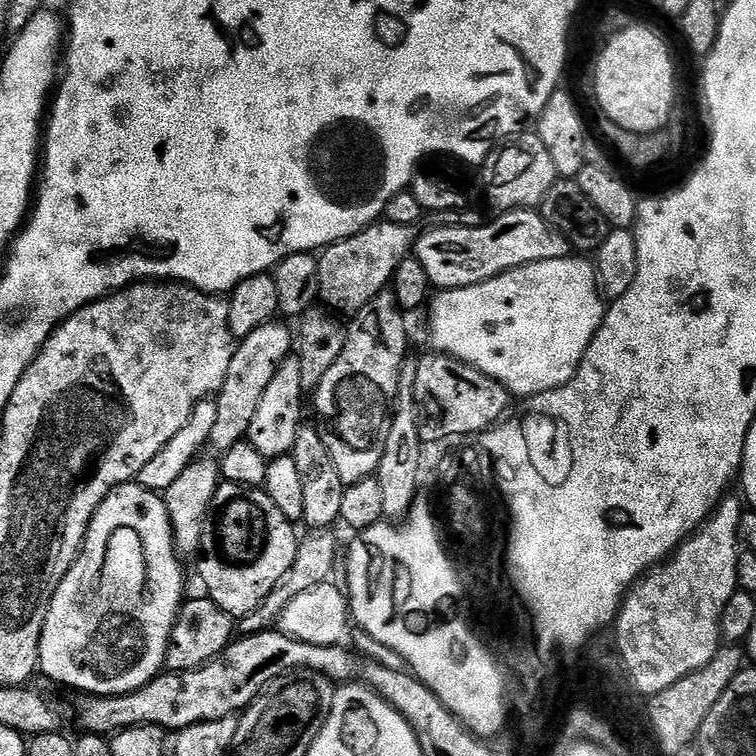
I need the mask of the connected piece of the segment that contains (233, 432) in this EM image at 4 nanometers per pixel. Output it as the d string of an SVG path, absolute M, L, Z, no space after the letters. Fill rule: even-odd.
M273 322L266 326L258 326L254 334L239 341L235 345L230 358L230 370L226 370L226 382L222 382L220 391L215 397L218 415L214 421L214 431L208 439L208 448L217 454L229 452L234 446L245 443L250 422L262 402L262 394L266 394L266 386L270 386L278 366L294 352L294 332L284 322Z

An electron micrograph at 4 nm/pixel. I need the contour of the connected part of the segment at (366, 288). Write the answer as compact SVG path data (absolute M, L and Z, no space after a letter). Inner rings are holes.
M377 222L337 244L329 244L319 253L318 300L328 312L340 318L359 314L370 302L392 283L392 276L403 260L413 255L418 232L410 226L394 226Z

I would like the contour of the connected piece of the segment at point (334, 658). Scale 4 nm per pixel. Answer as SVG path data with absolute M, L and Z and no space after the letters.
M279 630L240 636L233 639L228 649L209 664L185 672L165 671L137 692L127 692L121 696L77 695L79 731L108 738L130 726L158 726L175 734L181 728L243 713L258 699L265 686L287 672L295 672L297 668L320 672L334 682L352 682L357 679L356 662L346 649L344 646L327 648L306 644Z

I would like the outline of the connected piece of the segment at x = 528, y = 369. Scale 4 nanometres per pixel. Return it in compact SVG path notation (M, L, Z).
M569 258L566 260L551 260L550 262L534 262L533 264L522 266L521 268L515 268L509 272L503 272L501 276L495 276L481 284L466 286L465 288L450 288L441 291L437 296L440 297L438 297L437 300L435 297L435 299L431 301L430 309L432 308L432 317L428 320L428 332L432 335L431 347L443 355L453 356L462 362L466 362L470 366L474 366L482 374L486 374L490 378L497 380L501 386L508 389L513 397L524 396L523 398L541 396L544 392L549 392L555 388L561 388L563 384L569 384L574 378L574 374L578 370L578 366L582 362L586 350L590 346L594 334L598 334L598 330L604 321L604 313L606 311L606 301L604 297L601 296L600 288L596 284L596 269L593 261L588 258Z

